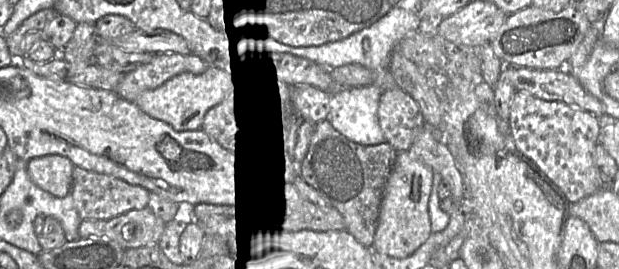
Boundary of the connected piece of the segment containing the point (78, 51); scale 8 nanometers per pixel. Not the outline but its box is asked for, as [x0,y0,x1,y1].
[61,23,97,63]

